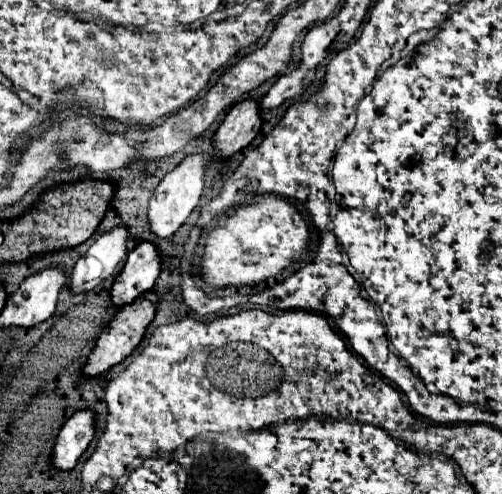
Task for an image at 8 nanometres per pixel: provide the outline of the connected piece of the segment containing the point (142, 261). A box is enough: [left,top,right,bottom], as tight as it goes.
[112,241,162,305]

